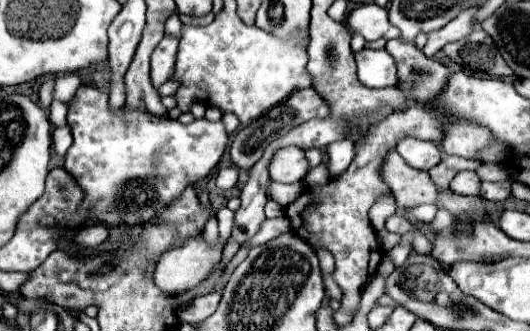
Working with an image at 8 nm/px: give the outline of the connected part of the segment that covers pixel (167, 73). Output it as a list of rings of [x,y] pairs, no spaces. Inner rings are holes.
[[[164,37],[154,49],[150,63],[150,81],[154,89],[158,89],[162,83],[166,83],[172,77],[176,63],[176,49],[178,49],[178,39],[174,37]]]

